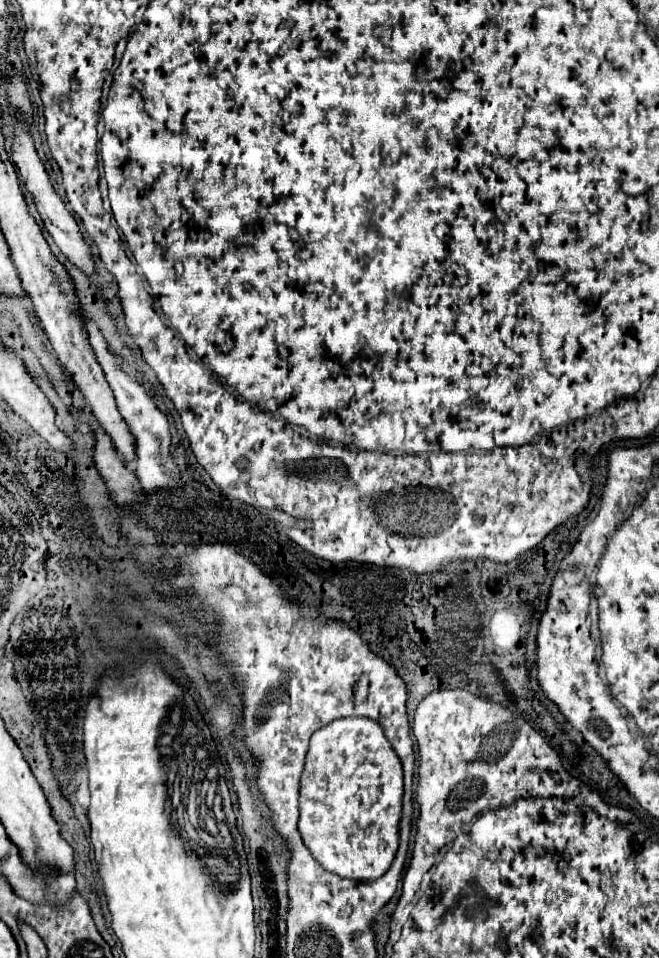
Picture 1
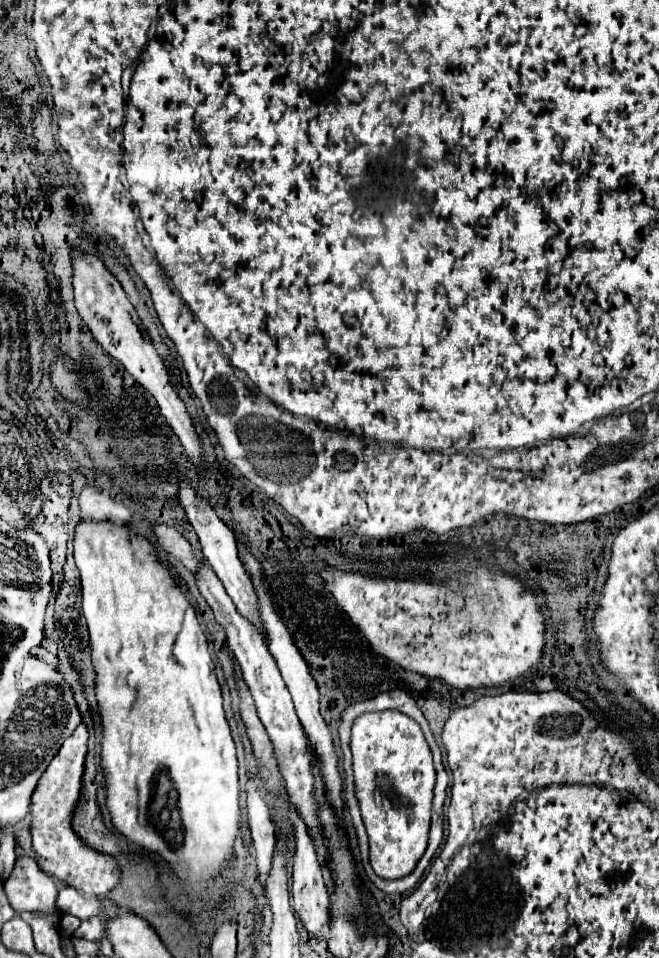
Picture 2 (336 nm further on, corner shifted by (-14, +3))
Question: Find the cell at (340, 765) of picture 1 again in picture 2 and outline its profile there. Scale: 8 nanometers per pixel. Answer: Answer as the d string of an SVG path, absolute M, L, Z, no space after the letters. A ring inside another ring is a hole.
M367 712L353 722L351 754L355 796L369 836L371 868L381 878L403 878L411 874L427 848L435 768L431 750L419 724L397 712Z

